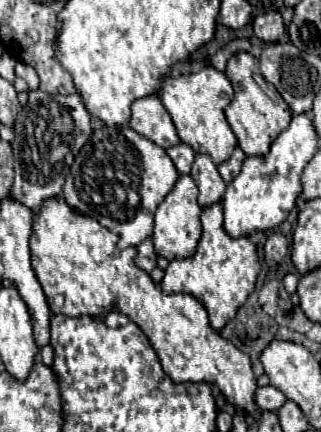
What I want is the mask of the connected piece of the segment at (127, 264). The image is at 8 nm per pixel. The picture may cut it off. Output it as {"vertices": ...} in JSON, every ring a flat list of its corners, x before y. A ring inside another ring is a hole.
{"vertices":[[47,199,45,205,41,207,39,215,33,215,33,235,31,235,31,263,37,273,39,283,43,285,47,303,53,313,61,313,67,317,79,317,79,315,91,315,91,317,105,317,111,311,127,315,133,323,139,325,139,329,147,335,151,341,163,371,175,381,175,383,185,383,185,381,205,381,211,385,217,385,221,393,241,411,253,415,259,413,253,397,257,389,257,381,251,369,249,357,239,351,231,341,223,339,217,331,211,329,207,311,205,307,191,295,185,293,173,293,173,295,163,295,159,285,151,281,151,277,141,271,135,265,135,255,137,249,119,249,117,247,117,235,111,231,103,229,99,221,75,213,65,201,59,199]]}

